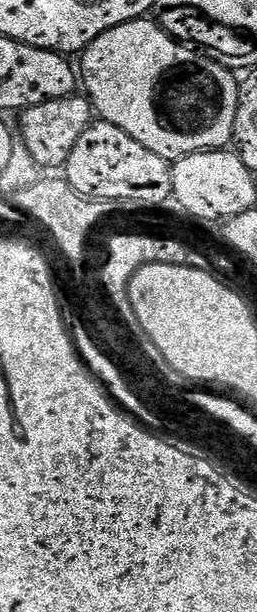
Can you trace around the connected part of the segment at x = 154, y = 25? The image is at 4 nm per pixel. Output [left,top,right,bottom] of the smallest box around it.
[80,17,240,161]

